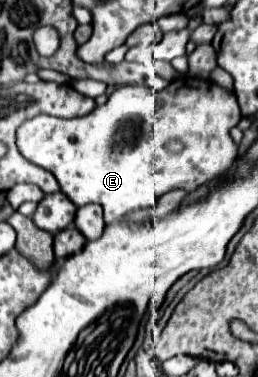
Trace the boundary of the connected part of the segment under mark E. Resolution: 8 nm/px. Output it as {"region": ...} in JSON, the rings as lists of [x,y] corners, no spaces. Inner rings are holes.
{"region":[[[178,76],[160,92],[154,92],[148,86],[120,86],[108,96],[104,106],[96,106],[90,114],[80,118],[64,120],[40,114],[18,128],[16,144],[30,162],[50,170],[58,178],[60,190],[76,206],[90,202],[100,204],[104,208],[104,220],[110,224],[128,212],[154,208],[154,202],[170,190],[184,188],[186,192],[194,192],[206,180],[226,172],[238,156],[238,146],[234,144],[230,130],[240,122],[240,118],[242,114],[232,92],[208,80]],[[170,140],[178,140],[182,150],[170,152],[166,148]]]}

